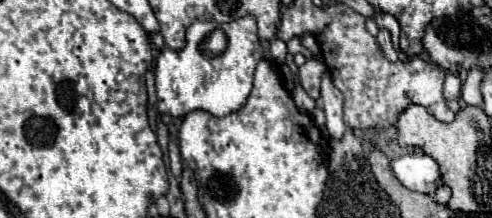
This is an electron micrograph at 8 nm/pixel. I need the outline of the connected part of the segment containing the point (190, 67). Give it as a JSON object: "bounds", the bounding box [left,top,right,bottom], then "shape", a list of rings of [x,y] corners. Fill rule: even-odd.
{"bounds":[156,16,262,116],"shape":[[[244,16],[228,24],[218,22],[194,22],[186,30],[186,46],[182,50],[164,48],[156,58],[156,108],[170,116],[186,116],[192,110],[214,112],[216,116],[226,116],[236,112],[246,102],[252,88],[254,68],[262,60],[262,46],[256,34],[254,16]],[[222,30],[228,38],[228,46],[222,54],[212,54],[204,50],[204,40],[210,32]]]}

